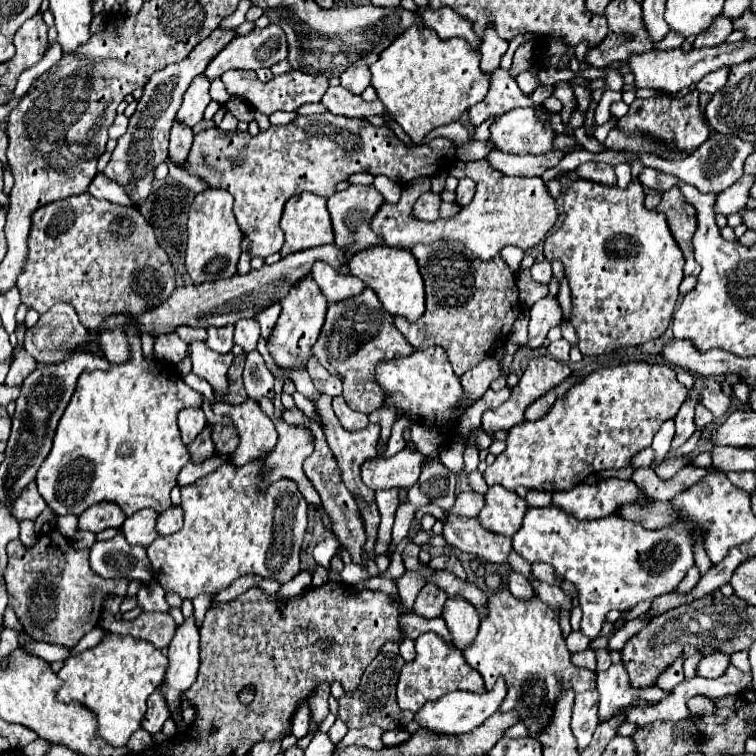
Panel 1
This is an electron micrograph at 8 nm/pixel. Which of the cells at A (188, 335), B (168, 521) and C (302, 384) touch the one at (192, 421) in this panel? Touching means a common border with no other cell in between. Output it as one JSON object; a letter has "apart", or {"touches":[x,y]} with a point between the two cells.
{"A":"apart","B":"apart","C":"apart"}

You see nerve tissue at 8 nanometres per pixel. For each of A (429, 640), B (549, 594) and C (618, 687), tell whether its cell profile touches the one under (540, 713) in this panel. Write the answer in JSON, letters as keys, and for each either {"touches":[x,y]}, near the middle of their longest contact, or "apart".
{"A":{"touches":[475,670]},"B":{"touches":[546,603]},"C":{"touches":[595,680]}}

